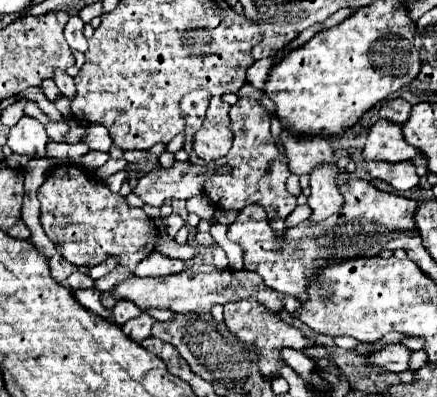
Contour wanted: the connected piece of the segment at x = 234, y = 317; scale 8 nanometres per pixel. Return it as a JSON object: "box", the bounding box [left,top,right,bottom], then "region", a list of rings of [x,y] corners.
{"box":[225,298,315,380],"region":[[[243,298],[243,300],[235,300],[235,302],[227,302],[227,306],[225,306],[225,324],[229,326],[229,330],[239,340],[245,340],[247,344],[255,344],[261,350],[259,370],[261,370],[261,376],[267,378],[267,380],[277,378],[279,376],[279,368],[287,364],[283,360],[283,356],[279,354],[283,348],[307,350],[307,348],[315,346],[313,338],[307,338],[301,330],[297,330],[291,324],[283,322],[275,312],[271,312],[265,304],[261,304],[261,302],[253,300],[253,298]]]}

